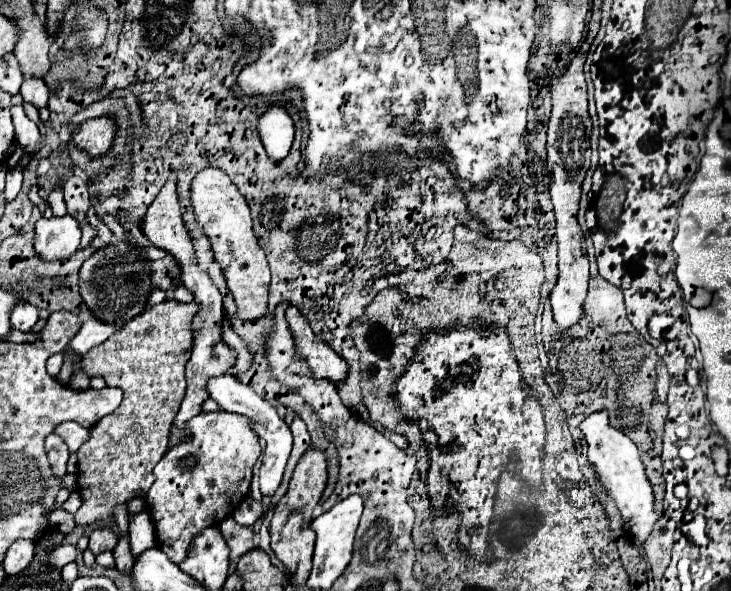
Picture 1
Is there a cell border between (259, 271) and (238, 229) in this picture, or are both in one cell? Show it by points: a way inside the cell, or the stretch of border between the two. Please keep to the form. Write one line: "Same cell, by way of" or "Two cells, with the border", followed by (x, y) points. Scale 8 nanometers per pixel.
Same cell, by way of (246, 250)

